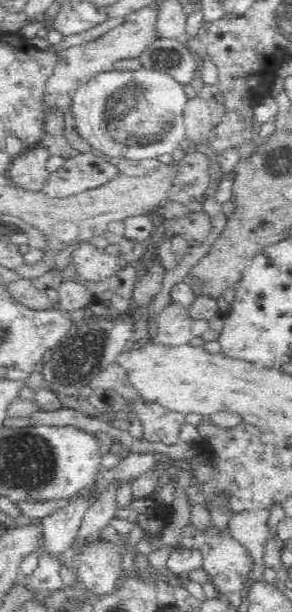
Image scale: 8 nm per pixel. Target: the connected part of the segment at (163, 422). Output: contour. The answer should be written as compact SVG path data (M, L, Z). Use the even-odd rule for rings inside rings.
M141 398L135 401L126 400L135 409L135 414L141 420L144 429L144 440L151 443L173 445L179 442L181 427L187 422L186 416L166 410L157 403L151 403Z

